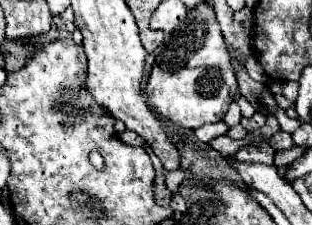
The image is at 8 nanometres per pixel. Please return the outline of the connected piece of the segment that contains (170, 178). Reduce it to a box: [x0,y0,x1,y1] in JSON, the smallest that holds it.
[164,168,185,192]

